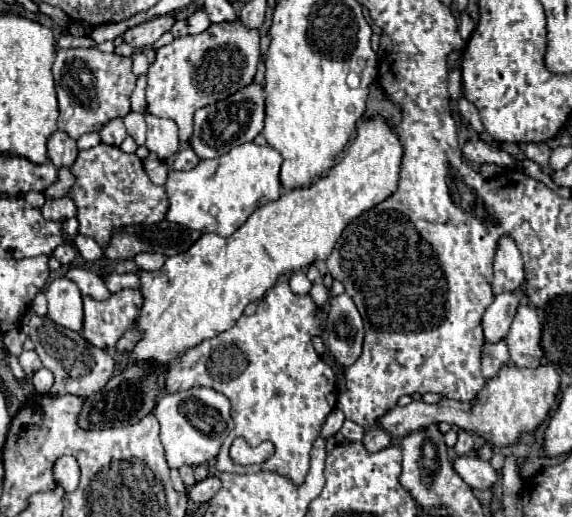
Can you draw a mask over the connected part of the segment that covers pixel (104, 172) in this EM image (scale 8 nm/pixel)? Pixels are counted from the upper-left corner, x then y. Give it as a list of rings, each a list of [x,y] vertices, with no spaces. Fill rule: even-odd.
[[[99,143],[93,149],[79,151],[71,173],[77,179],[73,189],[69,191],[69,197],[77,205],[79,233],[93,237],[101,247],[105,247],[113,231],[123,225],[159,223],[165,219],[165,213],[169,209],[165,187],[155,185],[147,177],[143,161],[137,155],[129,155],[119,147]]]

